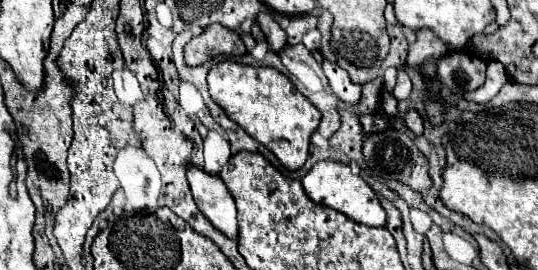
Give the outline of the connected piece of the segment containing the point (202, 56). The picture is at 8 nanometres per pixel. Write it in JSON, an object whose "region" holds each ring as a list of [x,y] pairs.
{"region":[[[211,24],[199,36],[187,42],[185,46],[185,64],[187,66],[201,66],[219,54],[227,56],[243,56],[245,44],[241,42],[239,34],[221,26]]]}

